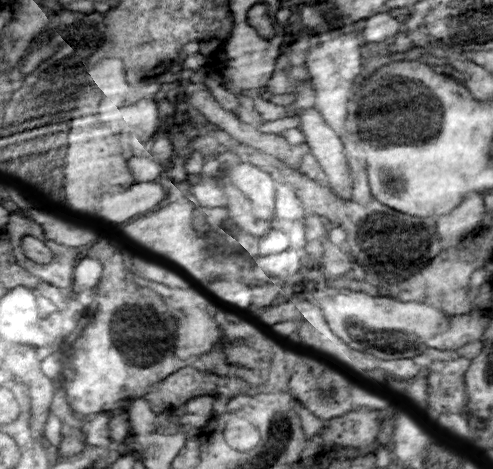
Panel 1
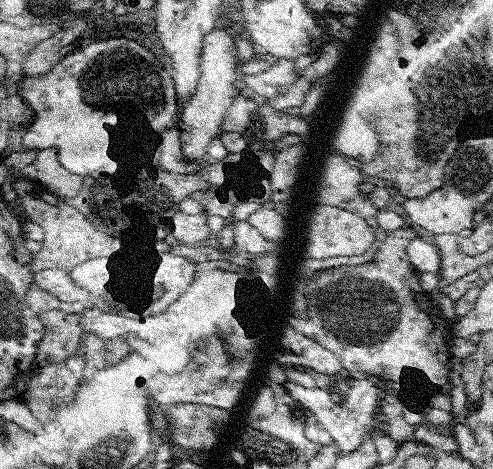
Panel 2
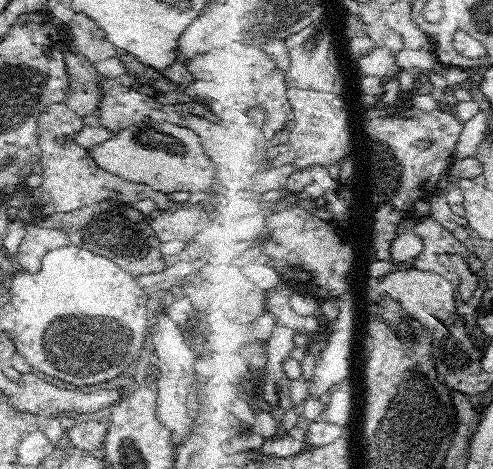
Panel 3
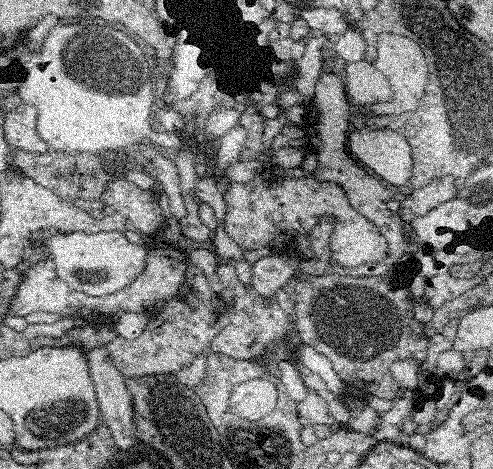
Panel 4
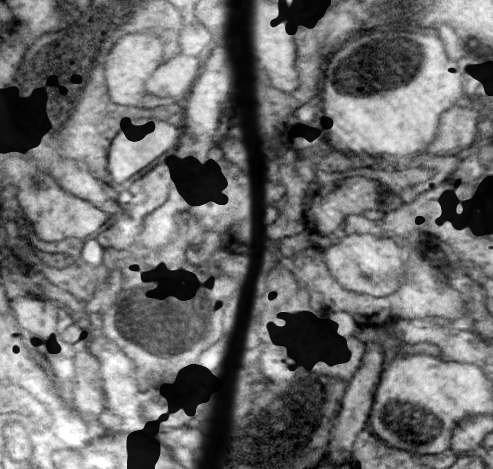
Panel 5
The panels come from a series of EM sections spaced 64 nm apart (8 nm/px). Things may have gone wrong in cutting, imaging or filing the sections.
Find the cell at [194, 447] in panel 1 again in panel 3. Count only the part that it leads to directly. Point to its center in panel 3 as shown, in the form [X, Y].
[358, 45]

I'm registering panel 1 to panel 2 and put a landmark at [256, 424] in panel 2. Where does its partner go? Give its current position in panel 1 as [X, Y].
[240, 453]

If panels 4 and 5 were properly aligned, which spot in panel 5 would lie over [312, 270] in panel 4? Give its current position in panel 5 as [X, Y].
[204, 267]

